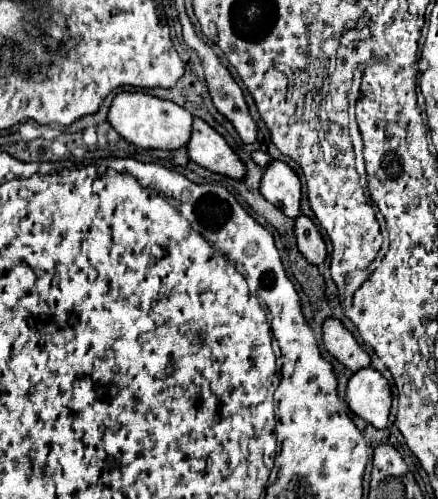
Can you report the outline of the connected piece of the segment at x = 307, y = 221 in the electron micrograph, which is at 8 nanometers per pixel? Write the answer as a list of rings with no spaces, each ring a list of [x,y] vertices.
[[[299,216],[295,220],[295,236],[297,236],[297,246],[299,246],[301,254],[311,264],[323,264],[325,262],[327,248],[325,248],[323,236],[309,216]]]

